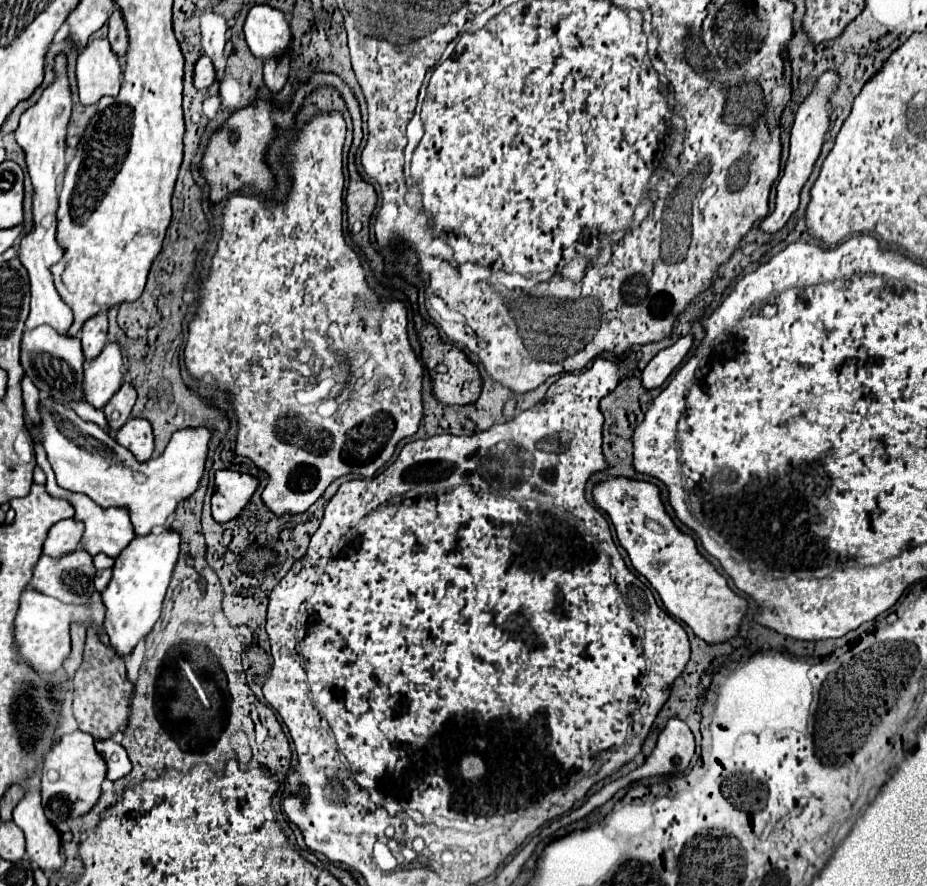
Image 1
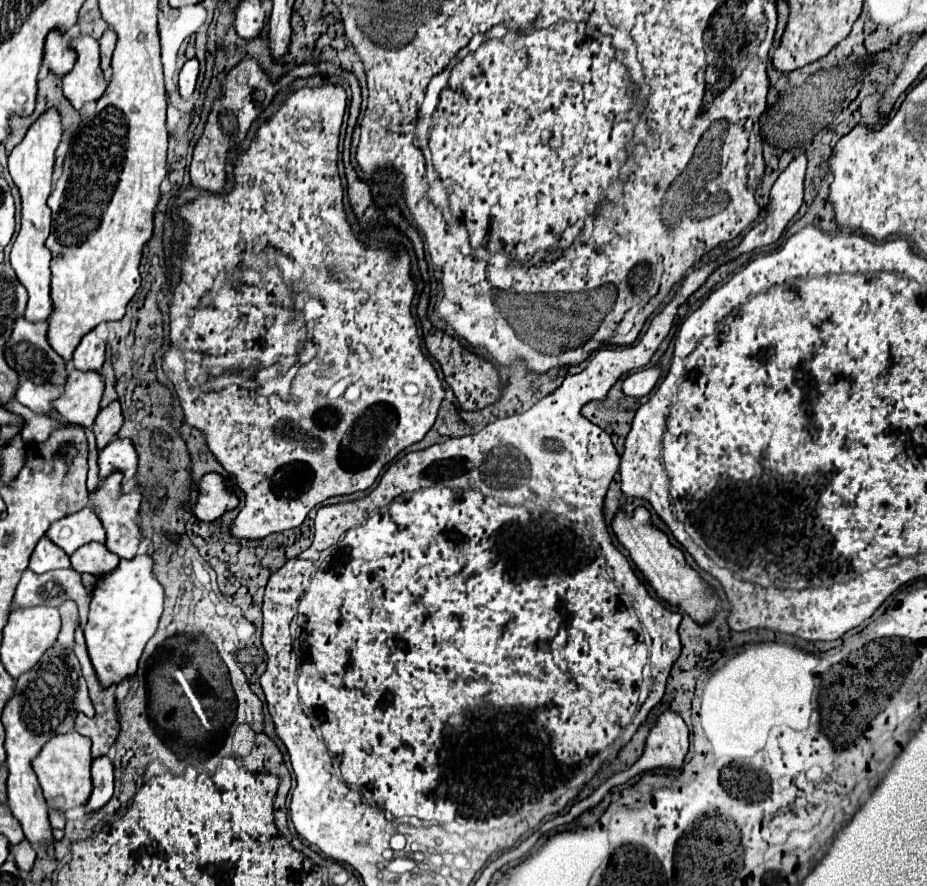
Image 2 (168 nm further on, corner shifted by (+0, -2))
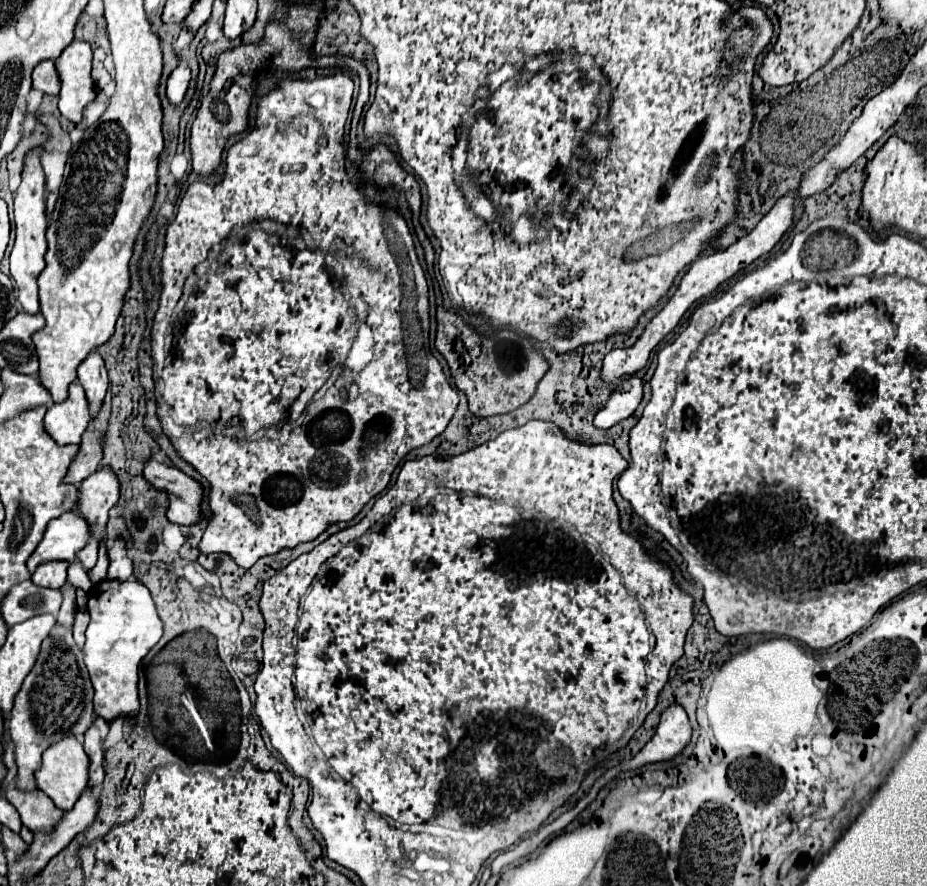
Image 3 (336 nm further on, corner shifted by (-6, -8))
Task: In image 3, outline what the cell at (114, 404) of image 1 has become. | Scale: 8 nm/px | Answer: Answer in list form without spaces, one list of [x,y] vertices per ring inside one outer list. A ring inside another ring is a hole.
[[[88,428],[86,436],[82,436],[78,458],[72,462],[66,482],[80,484],[84,478],[88,478],[92,472],[96,472],[98,464],[104,456],[104,436],[98,436],[96,430]]]

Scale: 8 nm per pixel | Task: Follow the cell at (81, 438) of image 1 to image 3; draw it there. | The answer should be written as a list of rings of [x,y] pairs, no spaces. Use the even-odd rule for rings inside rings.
[[[120,536],[116,538],[114,546],[108,550],[110,556],[110,568],[108,568],[108,578],[110,580],[126,580],[132,576],[132,560],[128,558],[128,550],[126,550],[126,540]]]

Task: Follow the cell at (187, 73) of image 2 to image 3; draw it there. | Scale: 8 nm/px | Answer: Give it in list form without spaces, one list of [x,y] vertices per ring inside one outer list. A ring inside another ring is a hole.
[[[180,62],[180,66],[170,74],[168,86],[166,86],[166,96],[172,104],[180,104],[186,96],[190,84],[190,66],[186,62]]]

